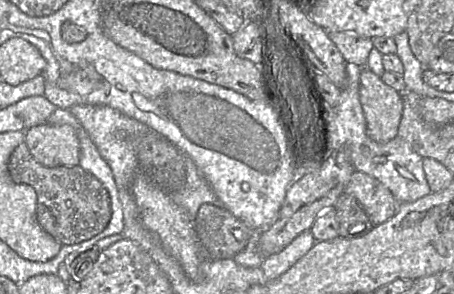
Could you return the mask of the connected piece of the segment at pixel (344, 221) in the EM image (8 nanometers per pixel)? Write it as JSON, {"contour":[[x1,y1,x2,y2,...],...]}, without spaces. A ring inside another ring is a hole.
{"contour":[[342,194,333,208,339,223,339,237,358,238,374,228,358,200,352,195]]}

